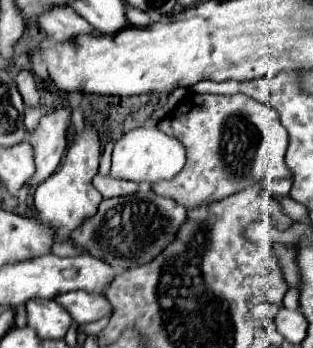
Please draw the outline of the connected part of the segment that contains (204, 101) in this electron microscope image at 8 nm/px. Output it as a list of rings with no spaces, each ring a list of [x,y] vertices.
[[[191,92],[157,126],[161,132],[183,142],[187,148],[187,166],[171,182],[157,182],[153,192],[189,210],[223,200],[261,180],[293,180],[285,164],[289,136],[279,122],[279,114],[245,94],[215,96]]]

